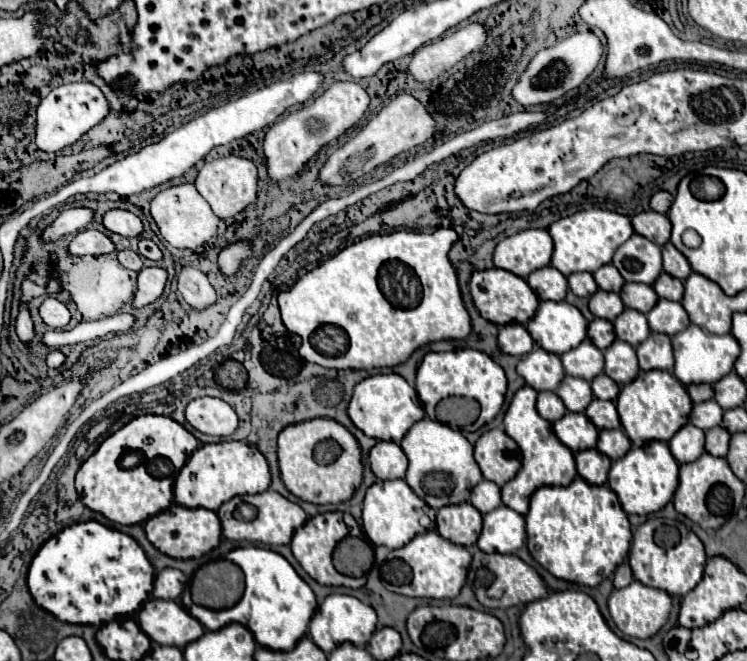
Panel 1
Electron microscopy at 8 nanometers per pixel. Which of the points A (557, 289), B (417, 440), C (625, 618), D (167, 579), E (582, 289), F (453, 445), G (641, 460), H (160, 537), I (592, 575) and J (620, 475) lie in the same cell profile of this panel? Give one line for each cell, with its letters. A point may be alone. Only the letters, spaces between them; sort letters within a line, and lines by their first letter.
A
B F
C
D
E
G J
H
I

